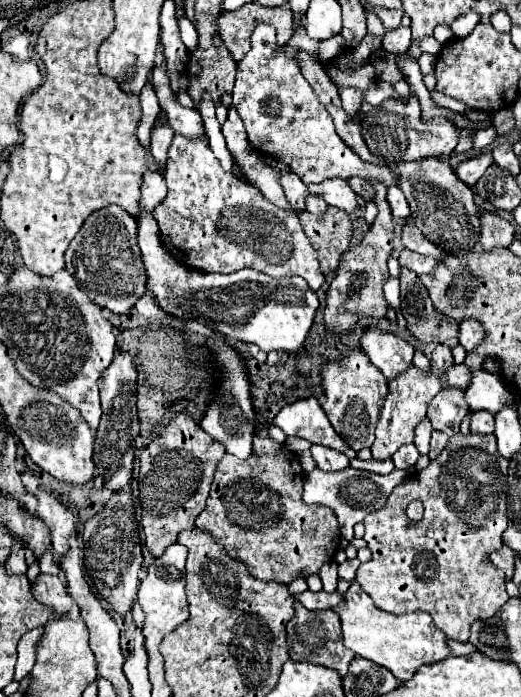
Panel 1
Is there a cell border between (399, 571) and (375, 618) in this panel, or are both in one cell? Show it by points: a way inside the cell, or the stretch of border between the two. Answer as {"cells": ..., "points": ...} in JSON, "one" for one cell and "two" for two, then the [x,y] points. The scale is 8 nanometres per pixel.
{"cells":"two","points":[[355,580],[362,586],[367,596],[372,598],[376,607],[394,615],[405,615],[409,612],[423,611],[430,613],[434,623]]}

